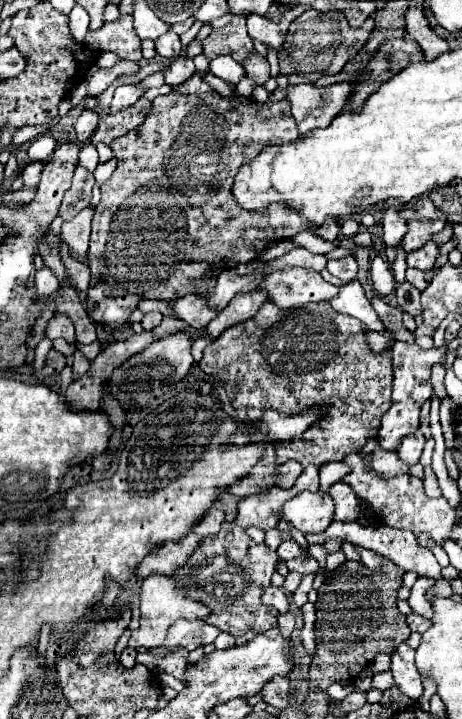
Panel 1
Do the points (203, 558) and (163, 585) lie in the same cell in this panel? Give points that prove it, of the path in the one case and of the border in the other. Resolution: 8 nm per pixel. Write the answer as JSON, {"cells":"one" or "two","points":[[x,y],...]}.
{"cells":"two","points":[[172,576],[178,581],[178,585],[186,589],[186,593],[193,600],[205,603],[211,609],[211,615],[204,619]]}

